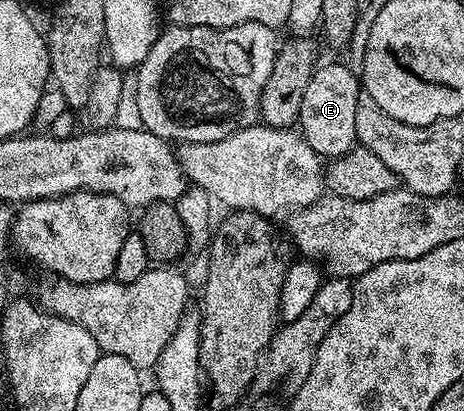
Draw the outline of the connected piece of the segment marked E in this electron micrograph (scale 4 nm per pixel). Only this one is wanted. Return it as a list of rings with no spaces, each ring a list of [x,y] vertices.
[[[328,63],[313,70],[310,85],[306,85],[306,93],[302,93],[298,127],[316,155],[331,161],[357,146],[354,113],[358,113],[358,97],[361,94],[362,84],[357,72],[353,68],[351,71],[346,64]]]

